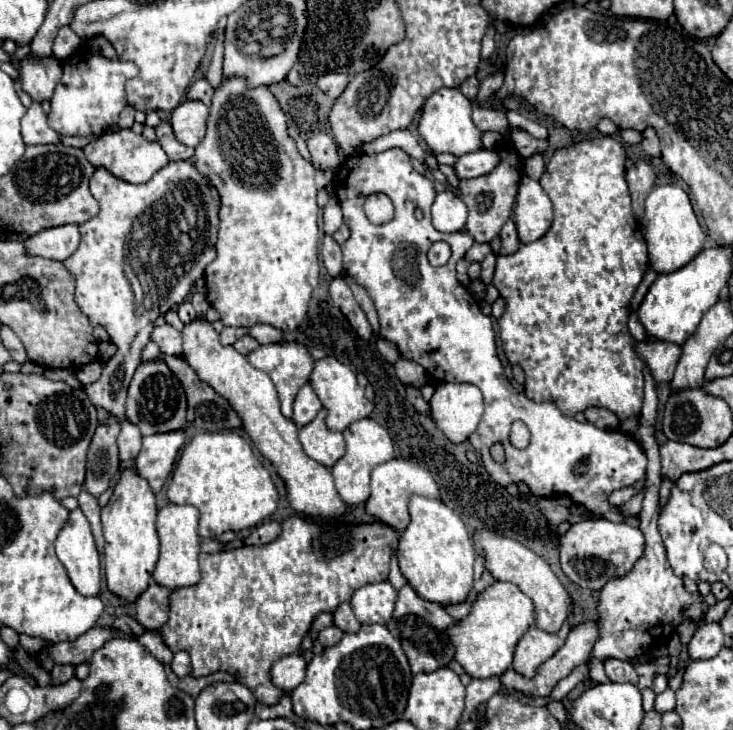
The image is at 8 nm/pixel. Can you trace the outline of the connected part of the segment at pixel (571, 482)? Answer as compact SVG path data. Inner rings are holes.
M389 149L389 151L377 153L377 155L361 153L361 155L349 157L337 173L337 197L339 197L341 209L343 209L343 223L351 231L349 239L341 245L343 267L349 273L349 277L355 279L357 285L365 287L369 297L373 299L377 315L379 315L379 337L395 343L401 357L419 363L431 379L473 383L481 389L481 393L485 397L485 413L481 417L477 431L471 433L469 443L481 455L483 467L491 475L491 479L495 479L495 483L499 483L501 487L507 487L509 483L515 483L515 485L525 483L537 497L567 495L575 503L587 507L595 515L603 515L611 521L623 521L625 517L621 513L617 513L617 507L613 507L607 501L607 495L615 489L633 485L635 481L639 481L639 475L645 475L645 469L647 469L645 451L631 435L627 435L619 429L615 429L615 431L597 429L595 425L591 425L587 421L579 423L573 417L563 415L553 401L535 403L535 401L527 399L525 393L519 393L517 389L511 387L511 383L507 381L507 377L503 373L503 365L497 357L495 331L493 331L491 319L481 313L477 299L455 277L455 263L457 263L457 259L465 257L465 253L473 245L473 239L467 231L465 233L441 233L431 225L429 209L435 201L435 195L437 195L437 191L435 191L433 181L413 169L409 155L403 149ZM371 193L385 193L391 197L391 201L395 203L395 219L391 223L385 223L385 225L369 223L369 219L363 213L363 201ZM415 209L423 211L423 219L415 217ZM435 241L447 241L453 251L449 263L443 267L433 267L427 261L427 251ZM517 419L521 419L529 427L531 443L527 449L517 449L509 441L511 423ZM495 443L501 443L505 449L505 457L507 457L505 465L497 465L489 455L489 449ZM585 455L589 457L589 471L585 475L577 477L577 475L573 475L573 465Z

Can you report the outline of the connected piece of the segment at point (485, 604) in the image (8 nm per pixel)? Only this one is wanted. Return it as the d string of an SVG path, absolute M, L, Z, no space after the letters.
M495 581L491 587L479 593L471 613L459 625L451 627L447 635L455 643L457 649L455 659L461 663L461 667L471 677L487 679L487 677L503 675L511 667L515 645L531 625L535 625L533 601L525 593L521 593L517 585Z

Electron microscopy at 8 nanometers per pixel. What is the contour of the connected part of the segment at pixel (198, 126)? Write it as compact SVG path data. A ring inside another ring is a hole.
M183 101L173 109L171 127L175 137L189 147L197 147L205 135L205 123L209 117L209 107L201 101Z

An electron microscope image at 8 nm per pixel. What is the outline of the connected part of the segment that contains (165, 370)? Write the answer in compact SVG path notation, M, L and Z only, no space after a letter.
M163 359L143 361L129 385L127 397L127 419L141 429L141 435L153 435L159 431L173 431L185 425L187 399L177 375L167 367Z

